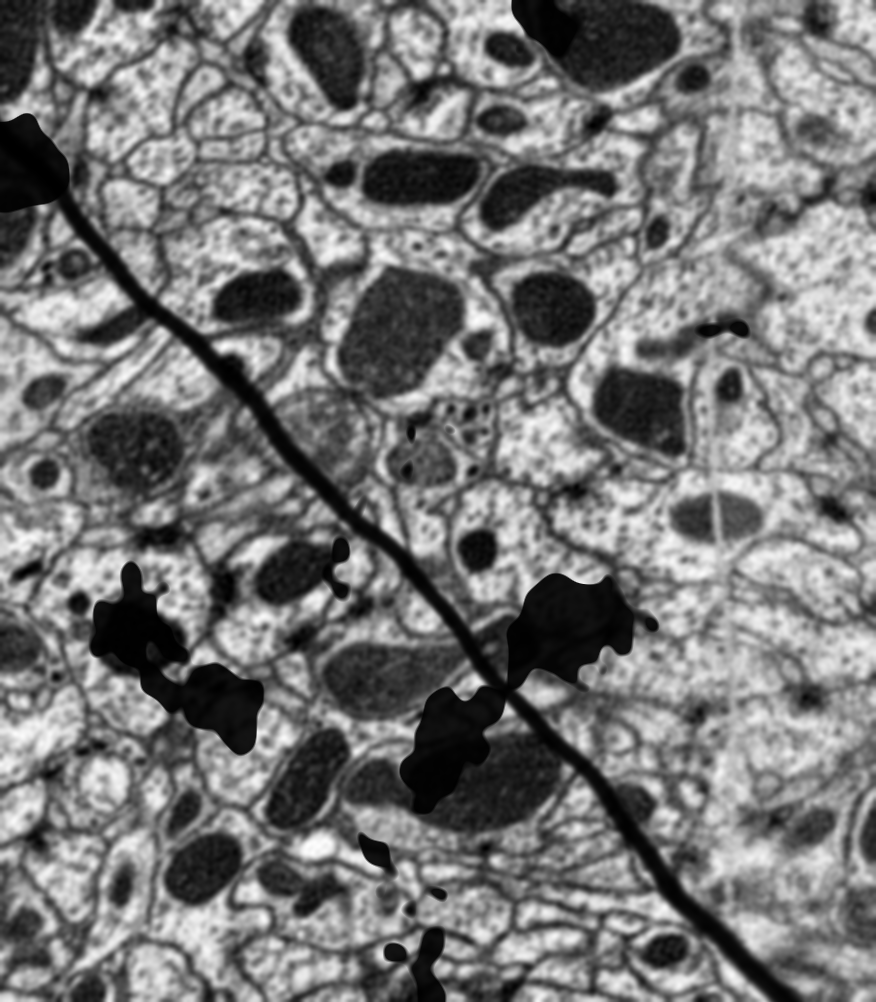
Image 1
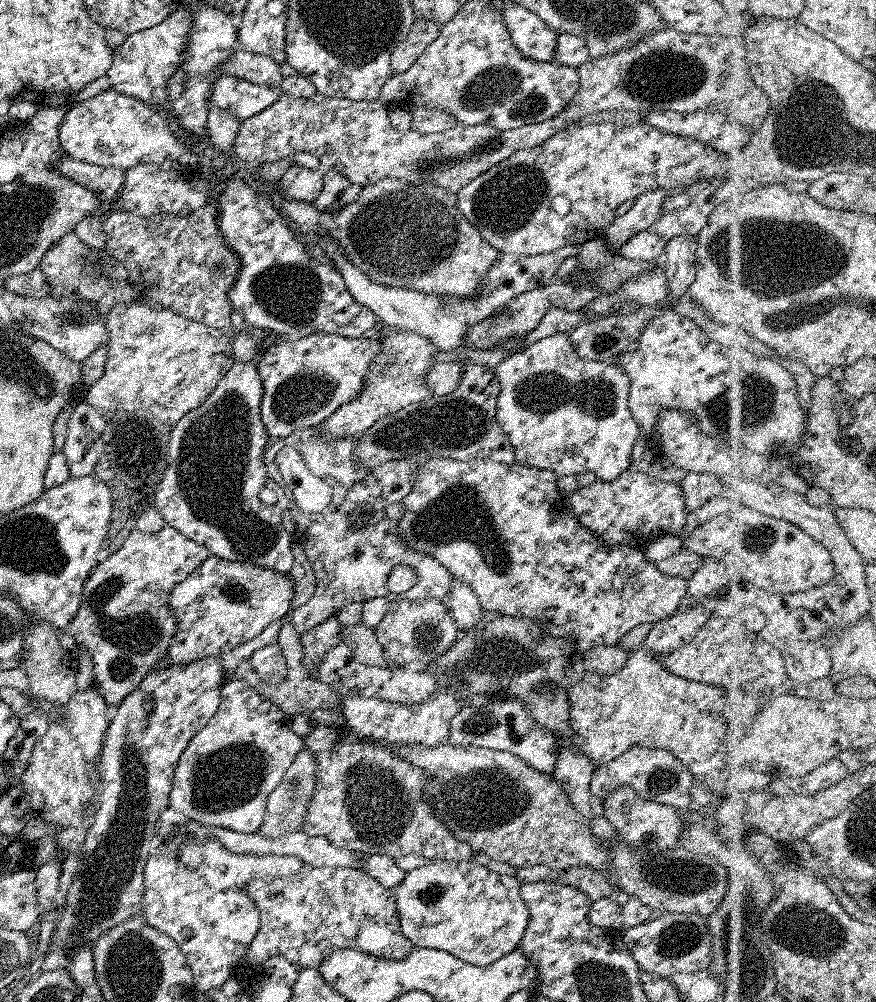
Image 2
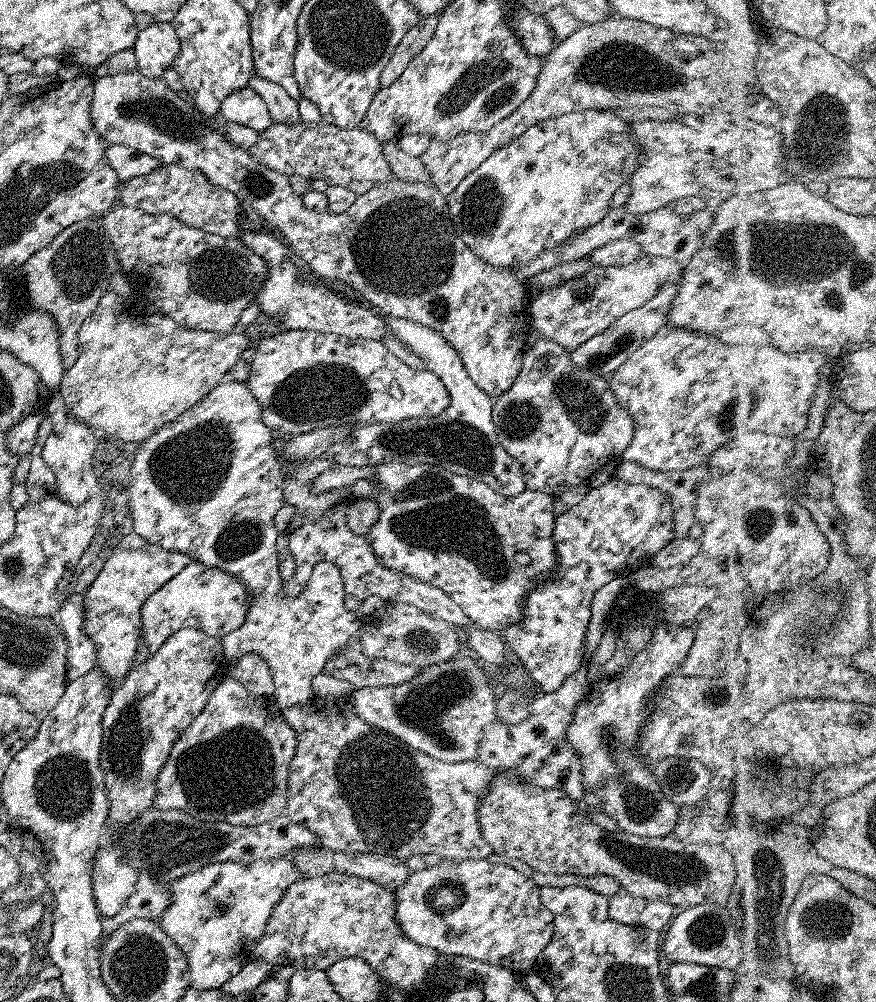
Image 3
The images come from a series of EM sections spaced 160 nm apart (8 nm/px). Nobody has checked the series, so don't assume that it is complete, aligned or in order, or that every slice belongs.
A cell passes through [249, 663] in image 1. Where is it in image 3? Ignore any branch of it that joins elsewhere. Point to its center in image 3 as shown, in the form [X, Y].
[196, 597]

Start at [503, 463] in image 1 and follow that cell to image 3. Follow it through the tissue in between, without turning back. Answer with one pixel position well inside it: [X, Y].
[558, 427]

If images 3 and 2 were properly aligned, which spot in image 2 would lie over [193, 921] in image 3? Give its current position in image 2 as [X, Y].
[189, 917]

